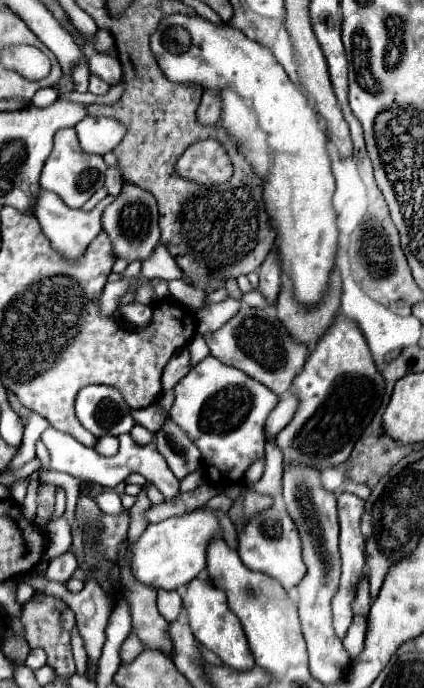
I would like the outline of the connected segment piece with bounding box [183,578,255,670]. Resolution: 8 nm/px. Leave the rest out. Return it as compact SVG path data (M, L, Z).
M195 578L189 582L187 592L183 596L183 606L187 608L189 614L189 626L195 632L195 638L215 652L225 666L231 666L235 670L251 670L253 668L253 654L247 644L247 636L243 632L243 626L239 618L229 610L225 592L221 588L215 588L211 580L207 578Z

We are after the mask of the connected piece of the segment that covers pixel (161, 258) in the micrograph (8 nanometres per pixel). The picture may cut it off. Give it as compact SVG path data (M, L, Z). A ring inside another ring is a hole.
M163 244L153 252L153 256L149 260L143 262L141 274L145 278L149 278L149 280L153 280L153 278L163 278L163 280L183 278L177 262L171 258L171 254L167 252L167 248L163 248Z

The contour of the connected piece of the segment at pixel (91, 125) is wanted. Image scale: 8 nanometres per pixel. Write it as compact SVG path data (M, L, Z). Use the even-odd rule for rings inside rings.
M91 118L79 122L79 142L87 154L107 154L125 136L125 126L113 118Z

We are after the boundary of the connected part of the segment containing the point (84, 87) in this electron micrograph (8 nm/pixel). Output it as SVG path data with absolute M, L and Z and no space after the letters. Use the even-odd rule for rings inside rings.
M84 55L83 61L73 68L73 82L75 82L75 90L77 92L87 92L89 86L90 71L87 65L87 58Z

